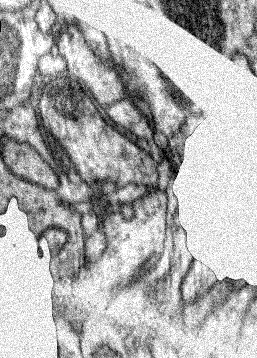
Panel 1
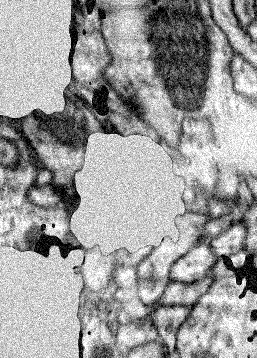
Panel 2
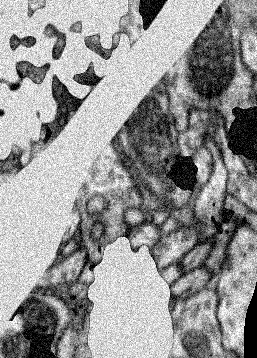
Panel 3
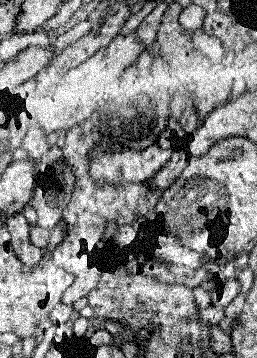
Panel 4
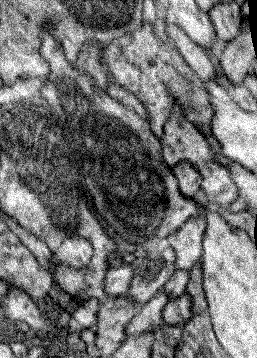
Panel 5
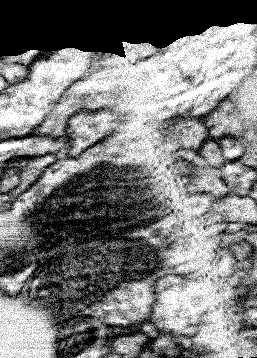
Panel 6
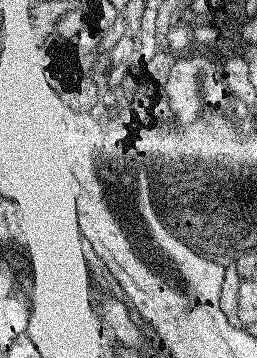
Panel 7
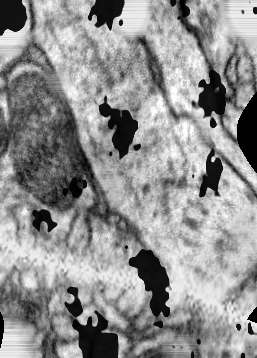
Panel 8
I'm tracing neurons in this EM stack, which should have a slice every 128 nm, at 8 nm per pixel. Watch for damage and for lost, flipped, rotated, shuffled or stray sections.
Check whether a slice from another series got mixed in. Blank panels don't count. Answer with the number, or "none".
4

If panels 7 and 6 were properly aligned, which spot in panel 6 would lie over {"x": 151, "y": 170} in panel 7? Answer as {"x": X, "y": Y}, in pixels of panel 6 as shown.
{"x": 101, "y": 241}

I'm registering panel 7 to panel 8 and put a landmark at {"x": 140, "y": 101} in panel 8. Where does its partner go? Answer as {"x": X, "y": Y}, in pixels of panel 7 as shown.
{"x": 102, "y": 223}

